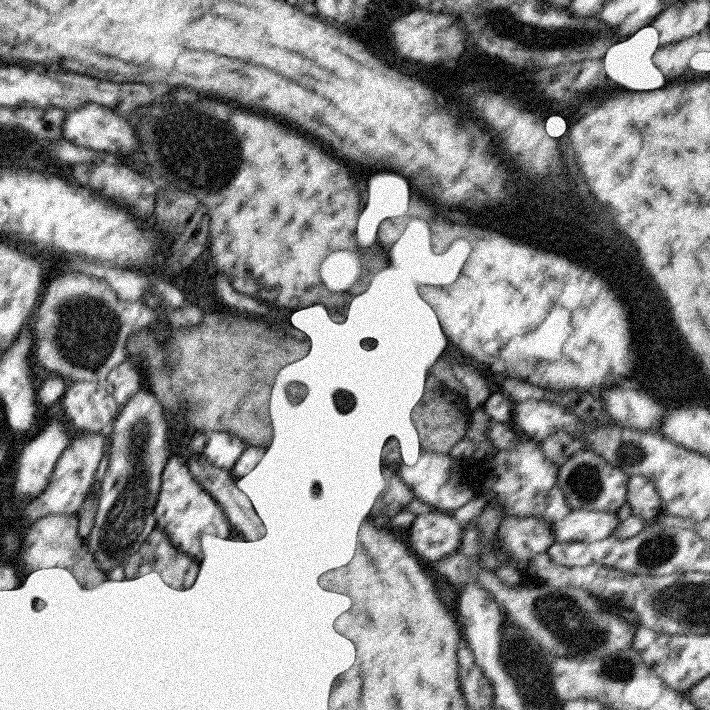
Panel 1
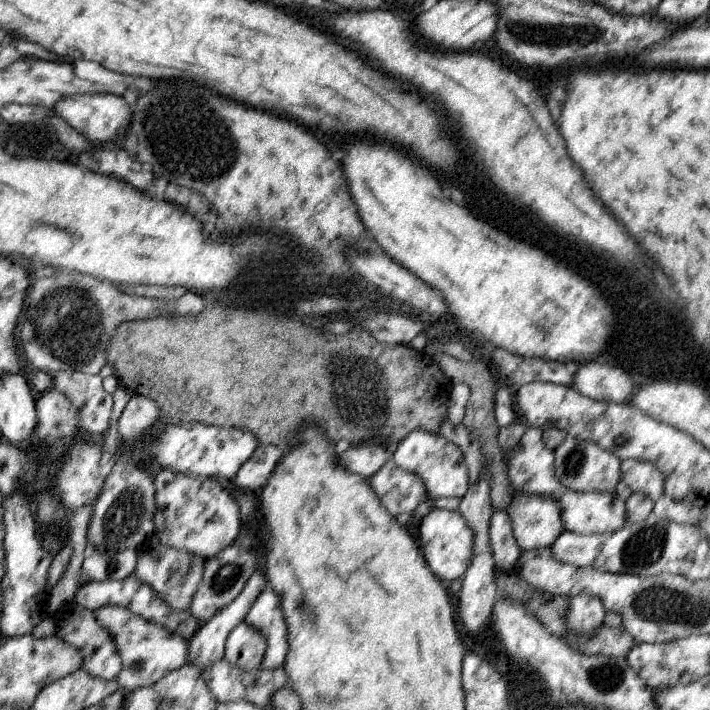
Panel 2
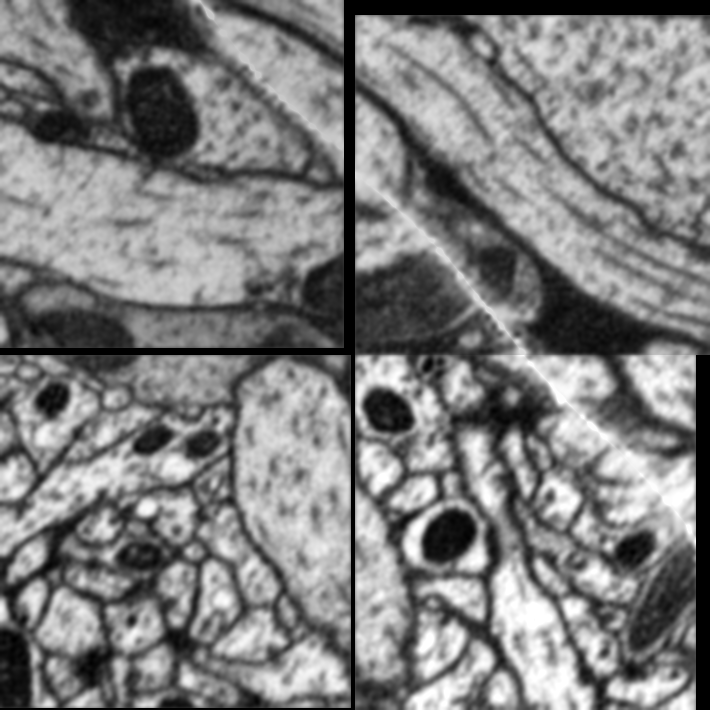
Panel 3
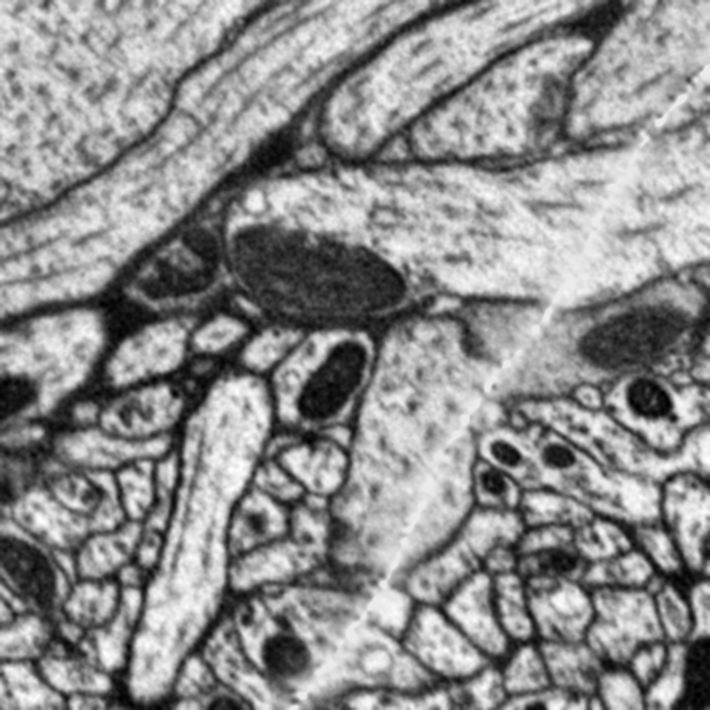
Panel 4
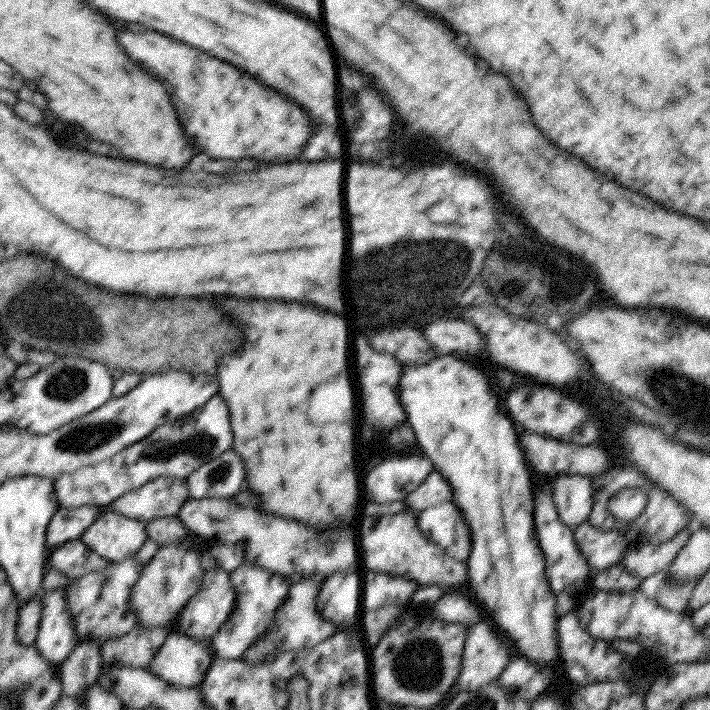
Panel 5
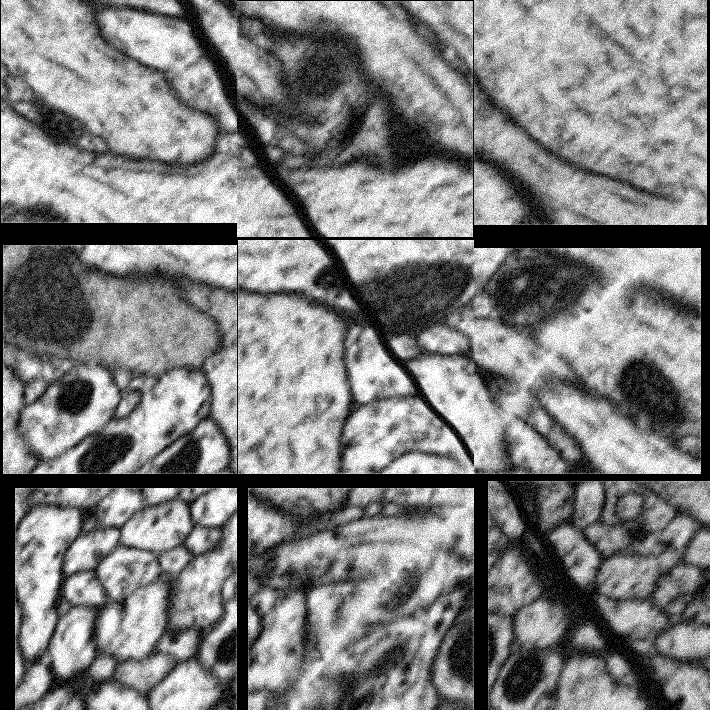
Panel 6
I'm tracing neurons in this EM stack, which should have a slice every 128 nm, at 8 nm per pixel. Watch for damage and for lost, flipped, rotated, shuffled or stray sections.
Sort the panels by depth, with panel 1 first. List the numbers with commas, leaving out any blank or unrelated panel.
1, 2, 3, 4, 5, 6

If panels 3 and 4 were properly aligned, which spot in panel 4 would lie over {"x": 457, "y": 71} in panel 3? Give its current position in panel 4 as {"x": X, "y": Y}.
{"x": 252, "y": 53}

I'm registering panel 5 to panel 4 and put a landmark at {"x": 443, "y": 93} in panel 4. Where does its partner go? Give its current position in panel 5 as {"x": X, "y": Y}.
{"x": 284, "y": 100}

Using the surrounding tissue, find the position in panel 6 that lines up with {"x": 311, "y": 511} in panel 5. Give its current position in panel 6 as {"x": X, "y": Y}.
{"x": 316, "y": 529}

